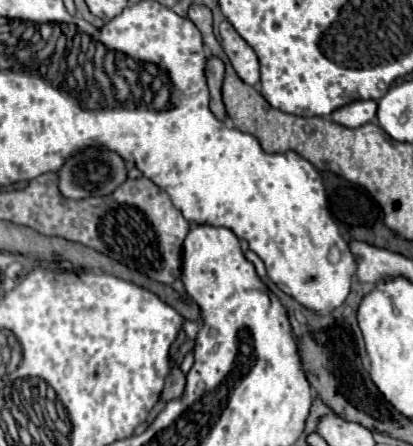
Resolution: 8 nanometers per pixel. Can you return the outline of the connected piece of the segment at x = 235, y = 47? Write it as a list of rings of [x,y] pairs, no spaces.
[[[228,21],[220,23],[220,37],[222,47],[238,77],[248,85],[256,85],[260,81],[260,65],[254,49],[236,33],[236,29]]]

